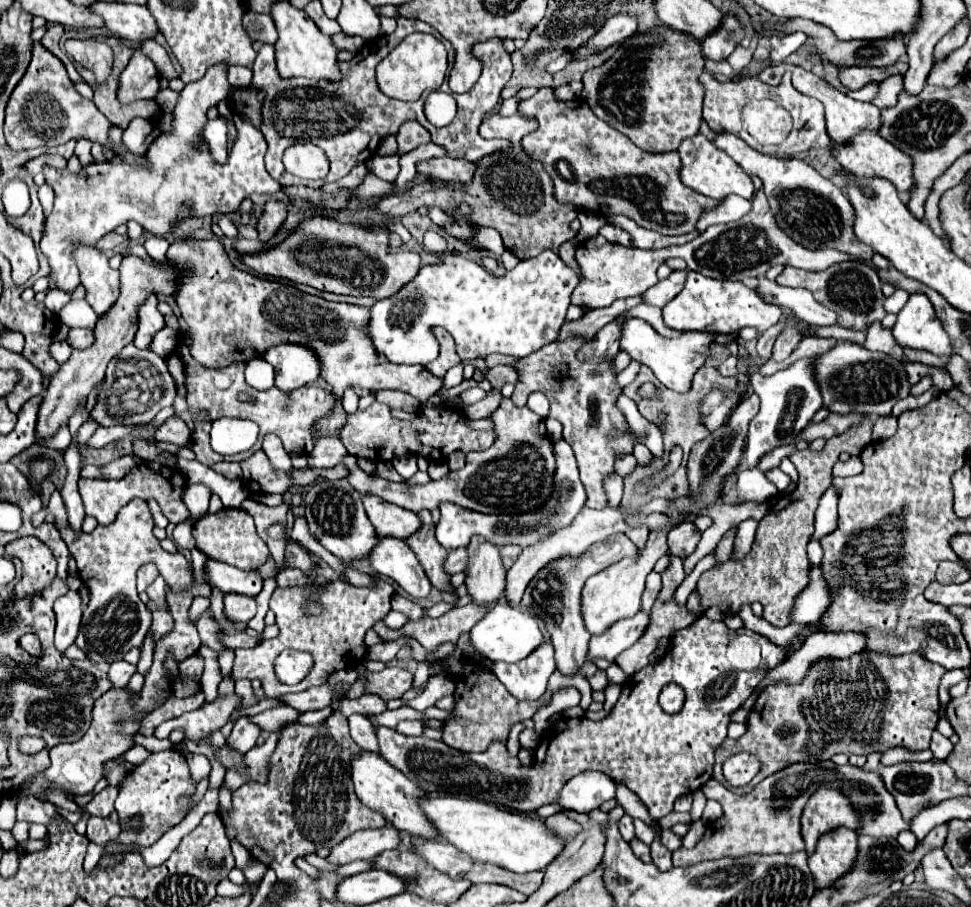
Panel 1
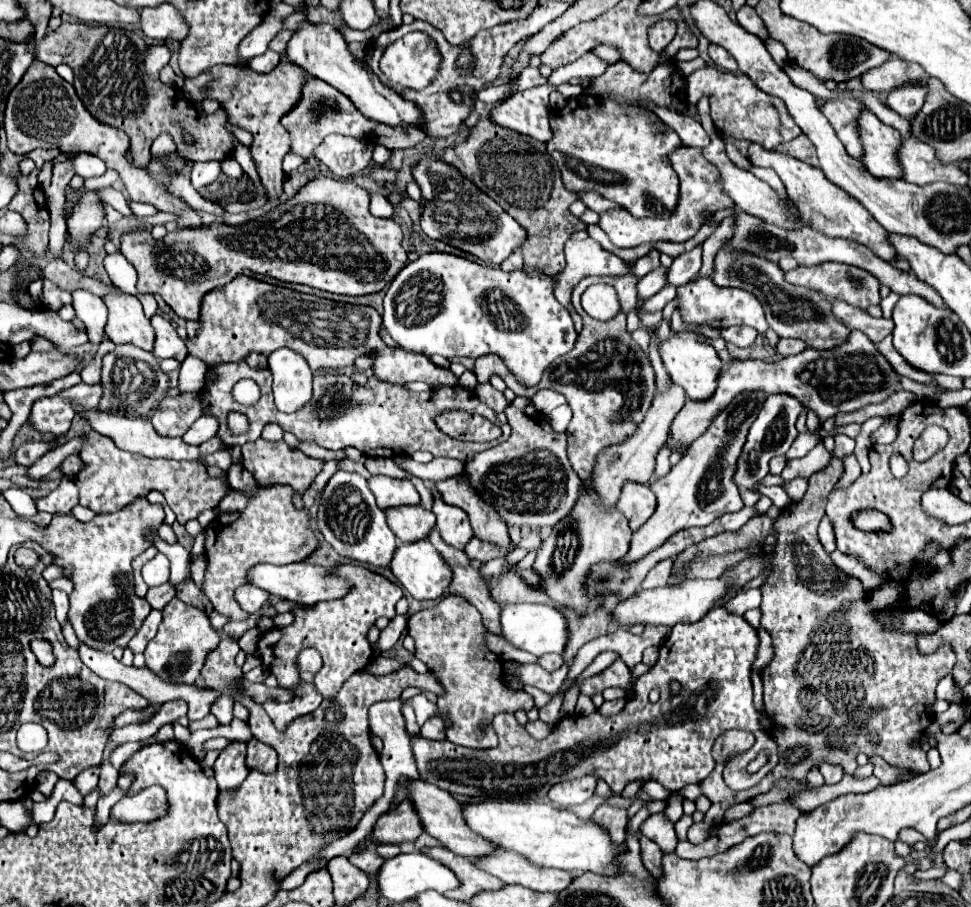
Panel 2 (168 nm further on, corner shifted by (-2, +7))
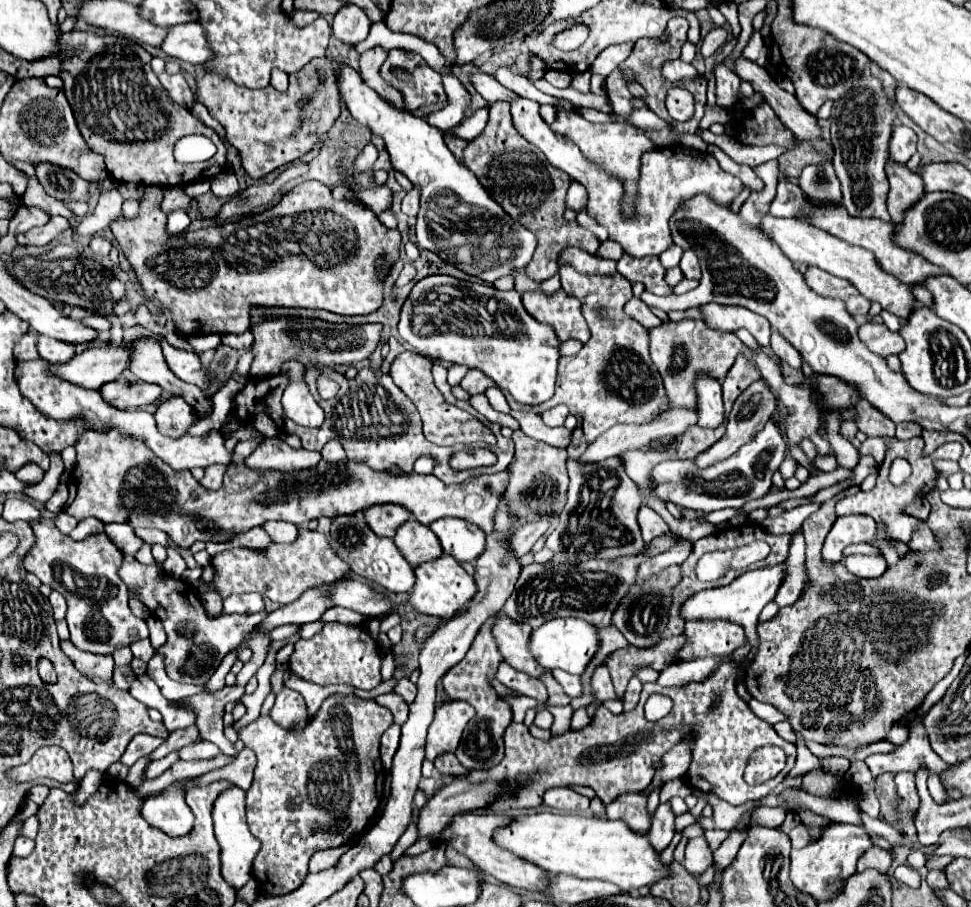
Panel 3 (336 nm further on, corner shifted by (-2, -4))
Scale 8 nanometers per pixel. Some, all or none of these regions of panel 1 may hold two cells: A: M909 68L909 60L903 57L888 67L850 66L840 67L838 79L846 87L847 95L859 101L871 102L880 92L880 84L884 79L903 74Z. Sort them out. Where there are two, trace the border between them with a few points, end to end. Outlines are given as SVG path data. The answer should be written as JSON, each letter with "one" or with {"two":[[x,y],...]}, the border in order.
{"A":{"two":[[880,82],[869,81],[860,88],[847,90]]}}

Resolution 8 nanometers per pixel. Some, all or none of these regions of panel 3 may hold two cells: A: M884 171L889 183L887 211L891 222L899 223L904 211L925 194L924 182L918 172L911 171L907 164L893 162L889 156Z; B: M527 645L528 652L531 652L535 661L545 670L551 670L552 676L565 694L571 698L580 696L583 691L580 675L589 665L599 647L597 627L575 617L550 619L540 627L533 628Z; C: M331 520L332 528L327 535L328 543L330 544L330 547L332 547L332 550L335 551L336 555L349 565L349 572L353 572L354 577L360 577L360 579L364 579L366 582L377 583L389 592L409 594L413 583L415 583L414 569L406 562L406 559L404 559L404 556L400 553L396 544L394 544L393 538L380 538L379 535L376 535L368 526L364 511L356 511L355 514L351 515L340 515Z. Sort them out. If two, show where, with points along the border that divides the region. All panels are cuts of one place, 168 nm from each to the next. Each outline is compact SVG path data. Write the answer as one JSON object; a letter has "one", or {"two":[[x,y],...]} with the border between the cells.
{"A":"one","B":{"two":[[551,670],[557,667],[579,676]]},"C":"one"}

